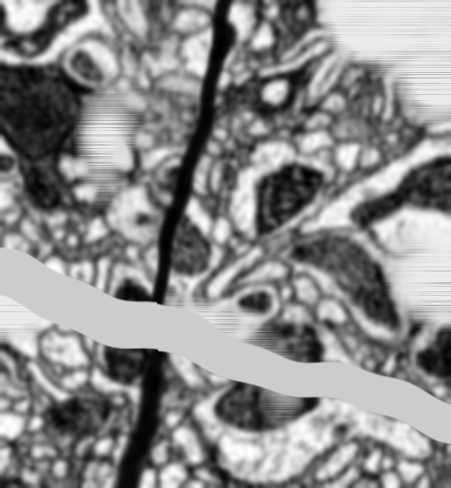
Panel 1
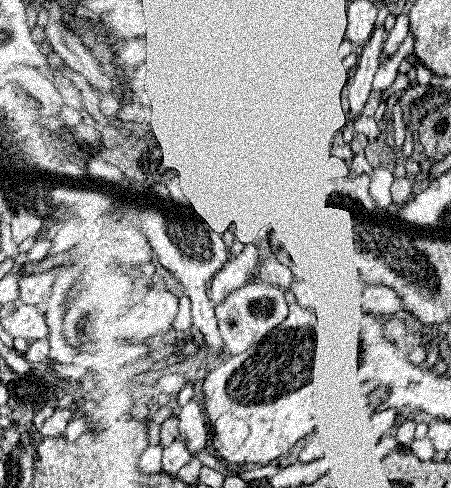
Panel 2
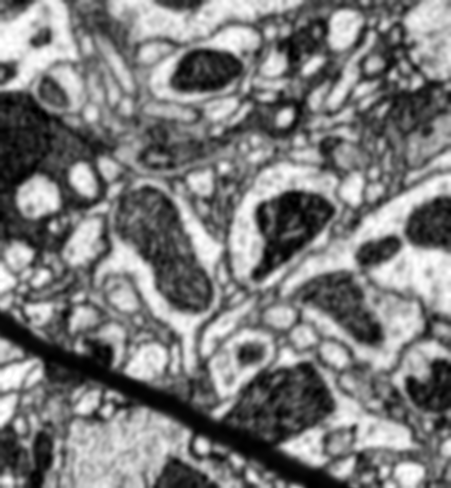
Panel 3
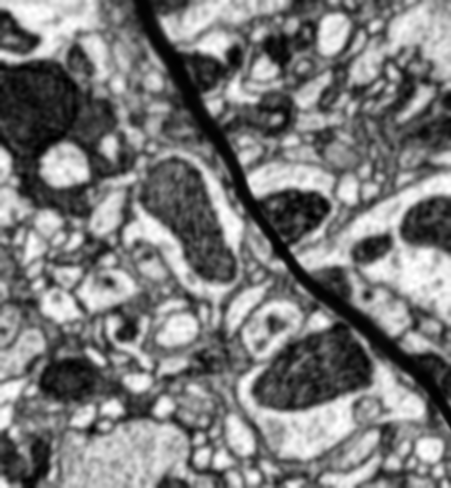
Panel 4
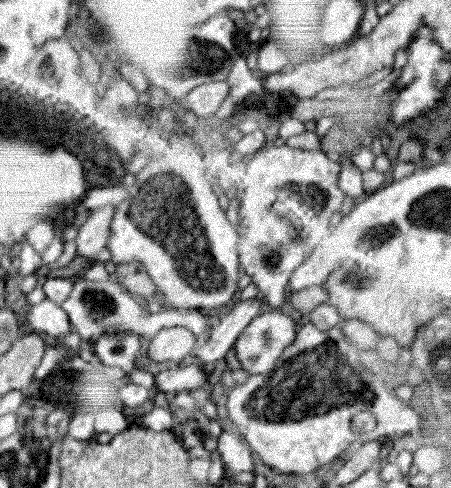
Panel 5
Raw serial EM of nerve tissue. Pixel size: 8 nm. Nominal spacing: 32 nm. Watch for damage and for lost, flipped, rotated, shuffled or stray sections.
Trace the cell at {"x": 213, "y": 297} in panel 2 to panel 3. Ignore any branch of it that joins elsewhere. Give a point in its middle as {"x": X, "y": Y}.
{"x": 227, "y": 323}

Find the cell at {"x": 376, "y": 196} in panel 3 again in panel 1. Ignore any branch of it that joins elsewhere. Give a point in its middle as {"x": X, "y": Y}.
{"x": 372, "y": 156}

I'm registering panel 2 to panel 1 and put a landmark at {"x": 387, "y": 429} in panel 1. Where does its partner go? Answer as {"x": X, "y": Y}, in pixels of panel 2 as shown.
{"x": 429, "y": 390}

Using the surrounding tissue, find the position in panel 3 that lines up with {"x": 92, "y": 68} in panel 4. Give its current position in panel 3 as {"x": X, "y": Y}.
{"x": 62, "y": 98}

